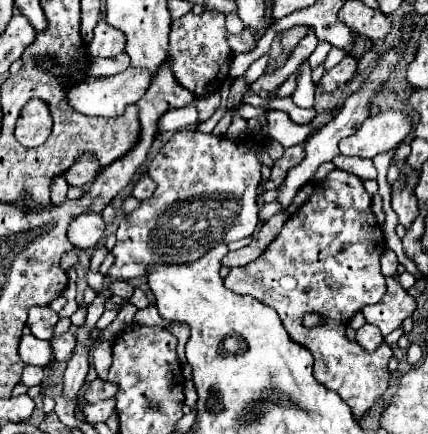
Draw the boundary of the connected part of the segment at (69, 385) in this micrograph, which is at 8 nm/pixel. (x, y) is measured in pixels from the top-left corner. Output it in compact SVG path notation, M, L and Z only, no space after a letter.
M179 130L173 134L173 138L159 150L155 160L149 164L147 174L153 178L157 184L155 194L147 200L141 202L141 206L125 216L117 228L117 244L113 248L115 264L109 270L109 278L105 278L103 294L99 294L93 304L87 308L87 320L83 328L77 328L77 348L75 354L71 356L65 376L63 376L63 398L77 402L79 390L85 382L87 370L89 370L89 348L93 346L93 340L89 336L91 328L95 322L101 318L105 312L105 300L111 296L107 292L109 280L131 280L137 276L147 276L151 266L157 264L191 264L193 260L203 258L215 244L219 242L231 242L231 240L241 240L245 236L251 236L255 226L257 226L257 186L261 182L261 162L257 158L257 152L249 148L245 142L231 142L225 136L217 138L215 134L199 134L191 130Z

